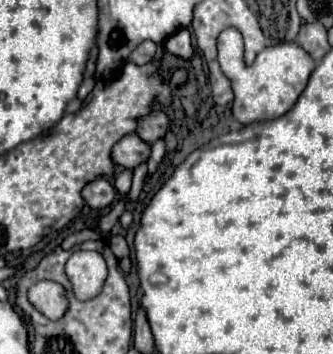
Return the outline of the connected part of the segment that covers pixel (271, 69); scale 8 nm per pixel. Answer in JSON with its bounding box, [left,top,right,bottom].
[218,31,316,123]

